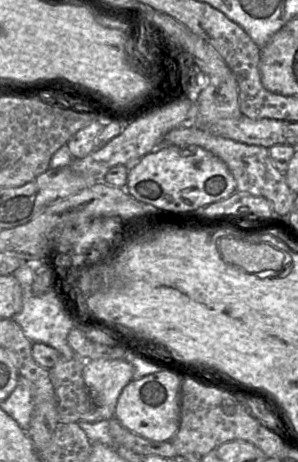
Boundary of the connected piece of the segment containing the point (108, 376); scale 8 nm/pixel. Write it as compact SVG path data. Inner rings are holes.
M124 359L85 360L83 379L94 402L102 408L102 420L110 420L118 397L133 380L134 367Z

